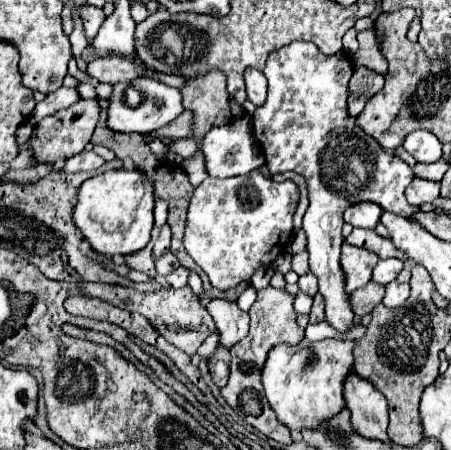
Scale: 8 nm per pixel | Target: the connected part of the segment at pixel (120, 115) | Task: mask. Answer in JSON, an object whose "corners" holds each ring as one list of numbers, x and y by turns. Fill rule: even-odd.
{"corners":[[136,78,128,84,116,84,112,90,112,96,108,98,108,128,112,132,120,132,120,134,148,134,152,130,158,130,162,126,166,126,168,122,172,122,178,114,182,112,182,102,180,102,180,90,178,88,170,88,160,80,152,80,152,78],[128,86,134,86,140,94,142,94,142,102,136,108,130,108,124,104,124,90]]}

